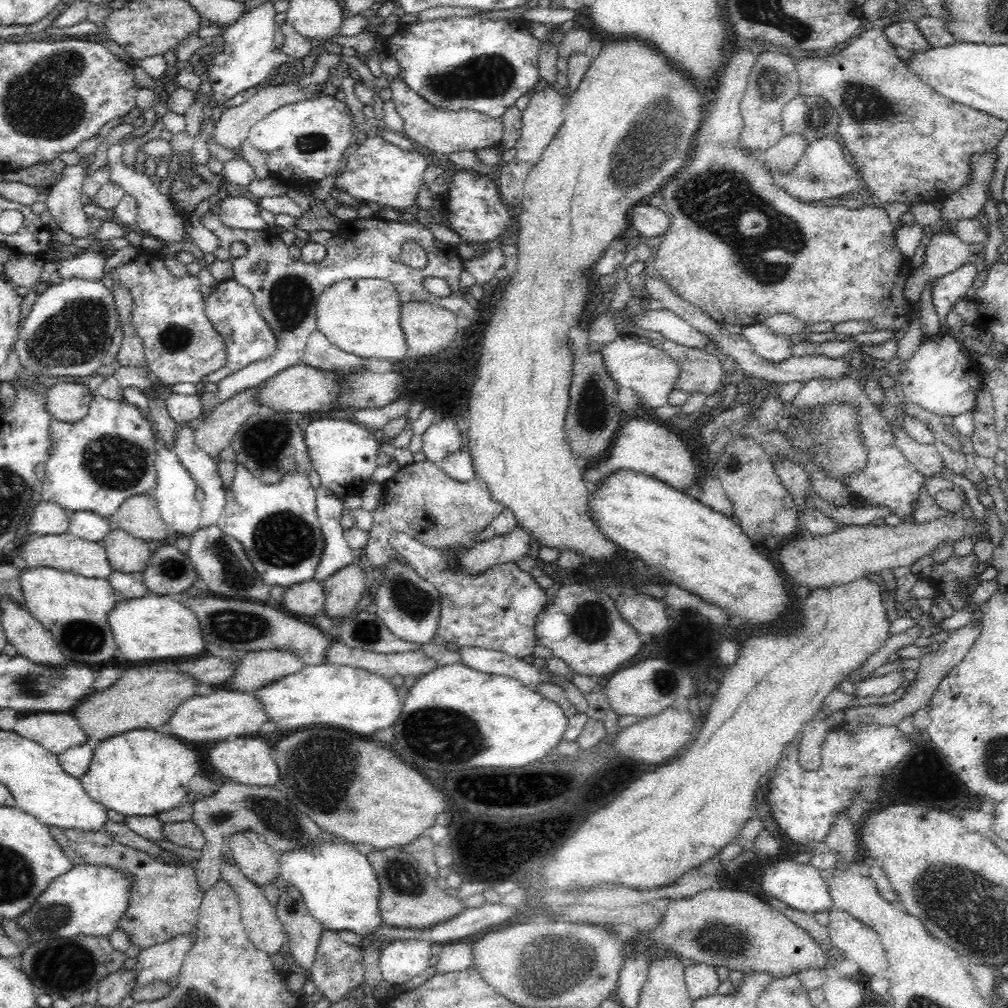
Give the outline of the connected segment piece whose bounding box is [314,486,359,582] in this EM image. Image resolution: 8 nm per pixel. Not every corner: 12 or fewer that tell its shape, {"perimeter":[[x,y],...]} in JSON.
{"perimeter":[[315,491],[323,538],[314,580],[359,560],[340,523],[342,498]]}

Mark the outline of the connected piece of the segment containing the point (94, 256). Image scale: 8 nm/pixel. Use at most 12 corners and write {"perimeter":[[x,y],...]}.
{"perimeter":[[83,250],[61,260],[61,280],[73,276],[100,279],[103,252]]}

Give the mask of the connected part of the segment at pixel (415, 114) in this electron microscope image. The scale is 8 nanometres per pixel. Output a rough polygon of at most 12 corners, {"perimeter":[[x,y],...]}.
{"perimeter":[[398,78],[403,135],[438,157],[498,148],[500,117],[438,110]]}

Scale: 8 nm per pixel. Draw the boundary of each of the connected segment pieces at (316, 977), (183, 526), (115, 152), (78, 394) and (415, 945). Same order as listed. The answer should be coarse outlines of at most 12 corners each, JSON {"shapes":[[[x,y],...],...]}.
{"shapes":[[[324,930],[311,968],[331,1004],[365,980],[363,947]],[[124,388],[125,402],[147,420],[155,438],[152,495],[167,526],[198,530],[196,481],[158,433],[150,400]],[[109,149],[109,182],[139,205],[137,224],[158,241],[182,244],[185,221],[144,170]],[[83,383],[55,384],[48,413],[62,422],[88,414],[94,394]],[[432,943],[380,946],[384,980],[404,984],[428,968]]]}

